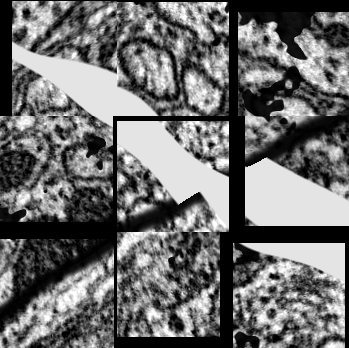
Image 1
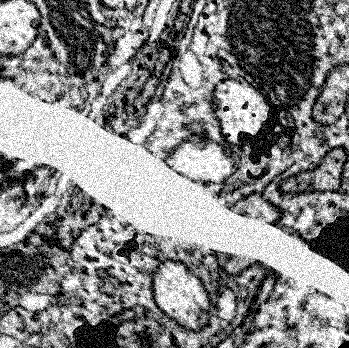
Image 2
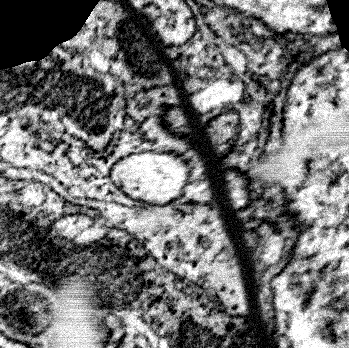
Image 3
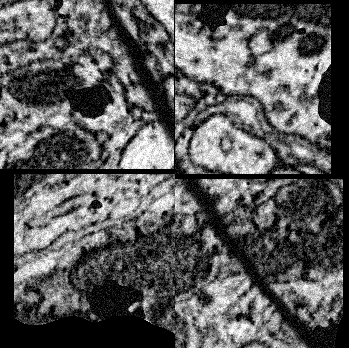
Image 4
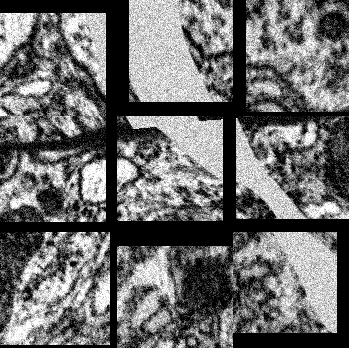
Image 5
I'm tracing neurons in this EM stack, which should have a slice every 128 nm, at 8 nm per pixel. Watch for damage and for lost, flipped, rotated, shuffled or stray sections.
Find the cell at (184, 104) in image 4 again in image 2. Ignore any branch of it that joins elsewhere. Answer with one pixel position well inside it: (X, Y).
(249, 212)

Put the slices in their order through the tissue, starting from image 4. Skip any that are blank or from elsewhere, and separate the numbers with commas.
4, 3, 5, 1, 2

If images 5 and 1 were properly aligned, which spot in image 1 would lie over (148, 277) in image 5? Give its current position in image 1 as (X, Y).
(143, 260)

